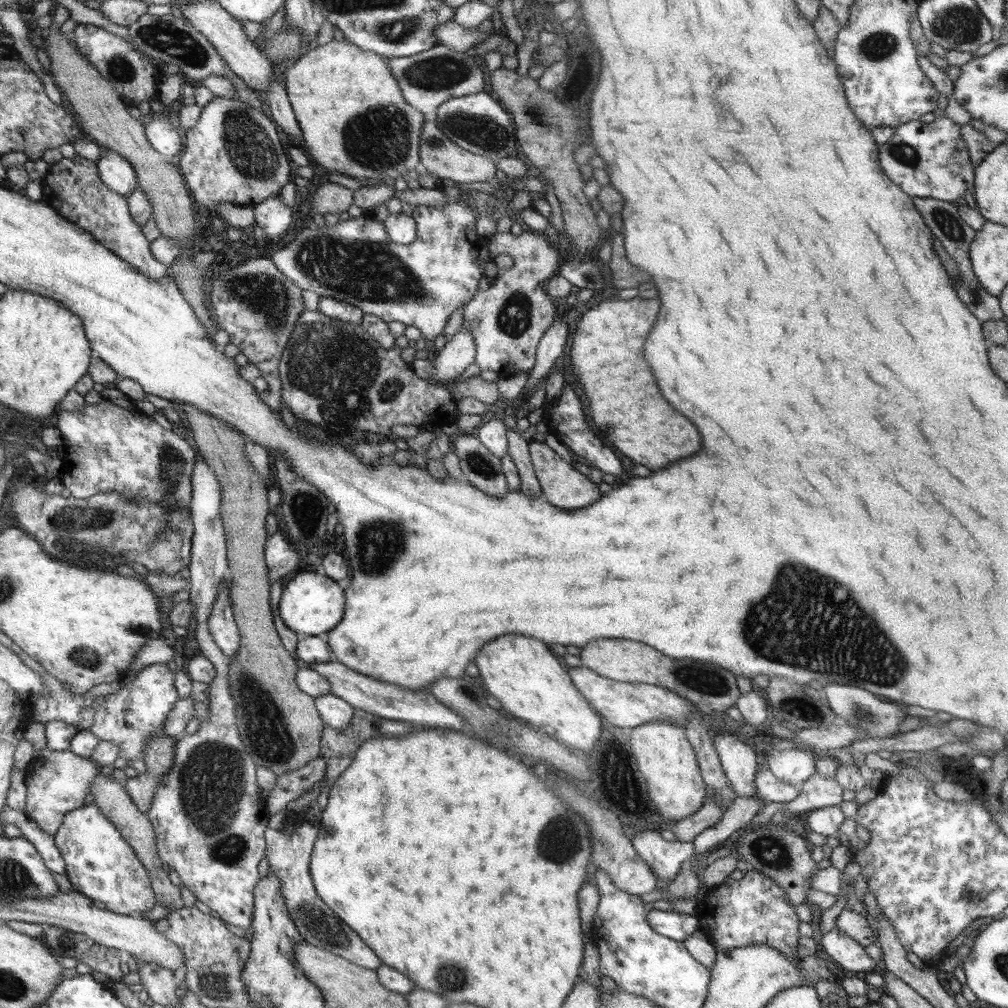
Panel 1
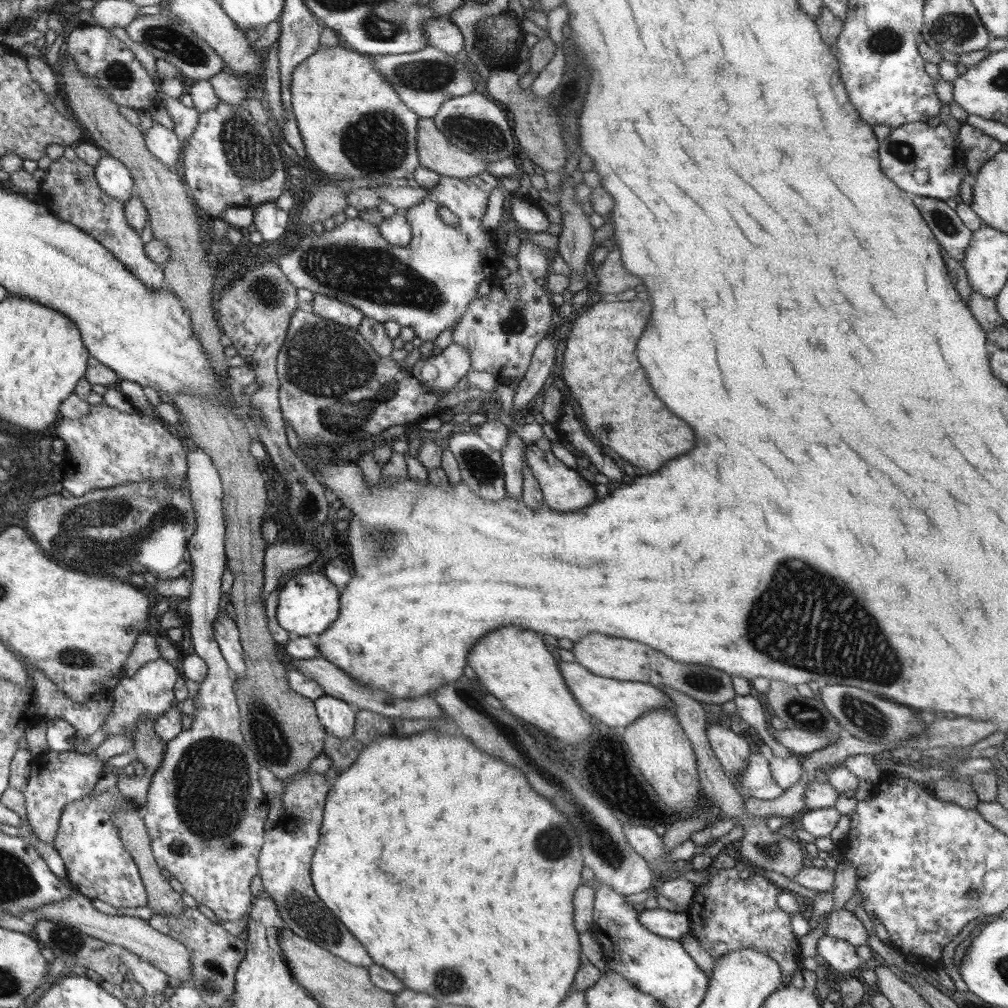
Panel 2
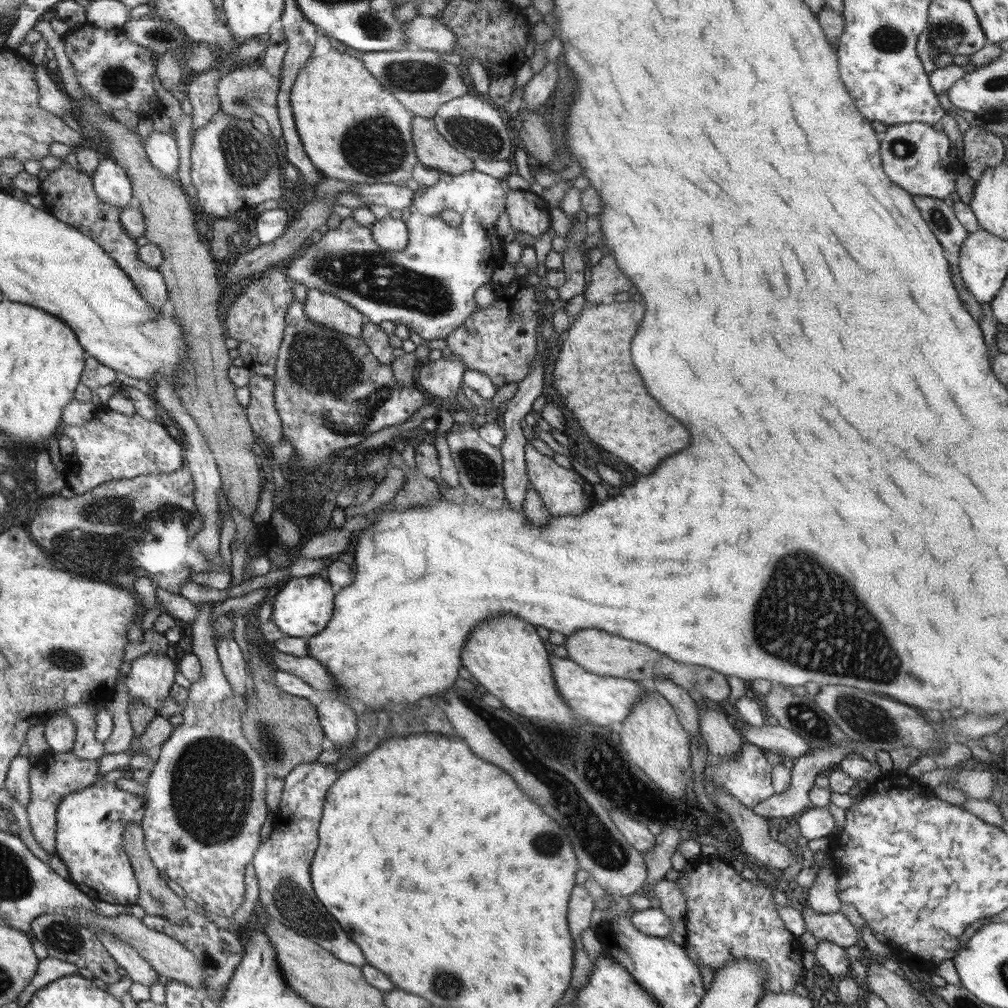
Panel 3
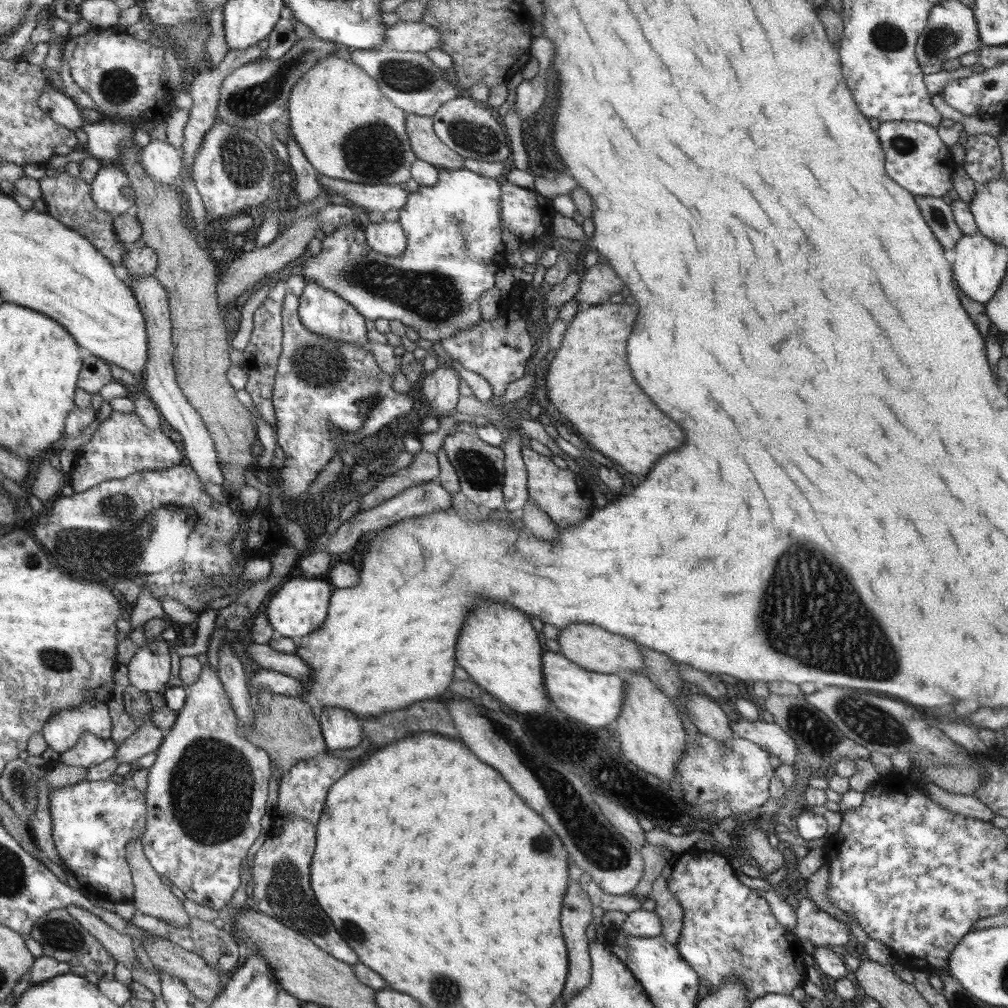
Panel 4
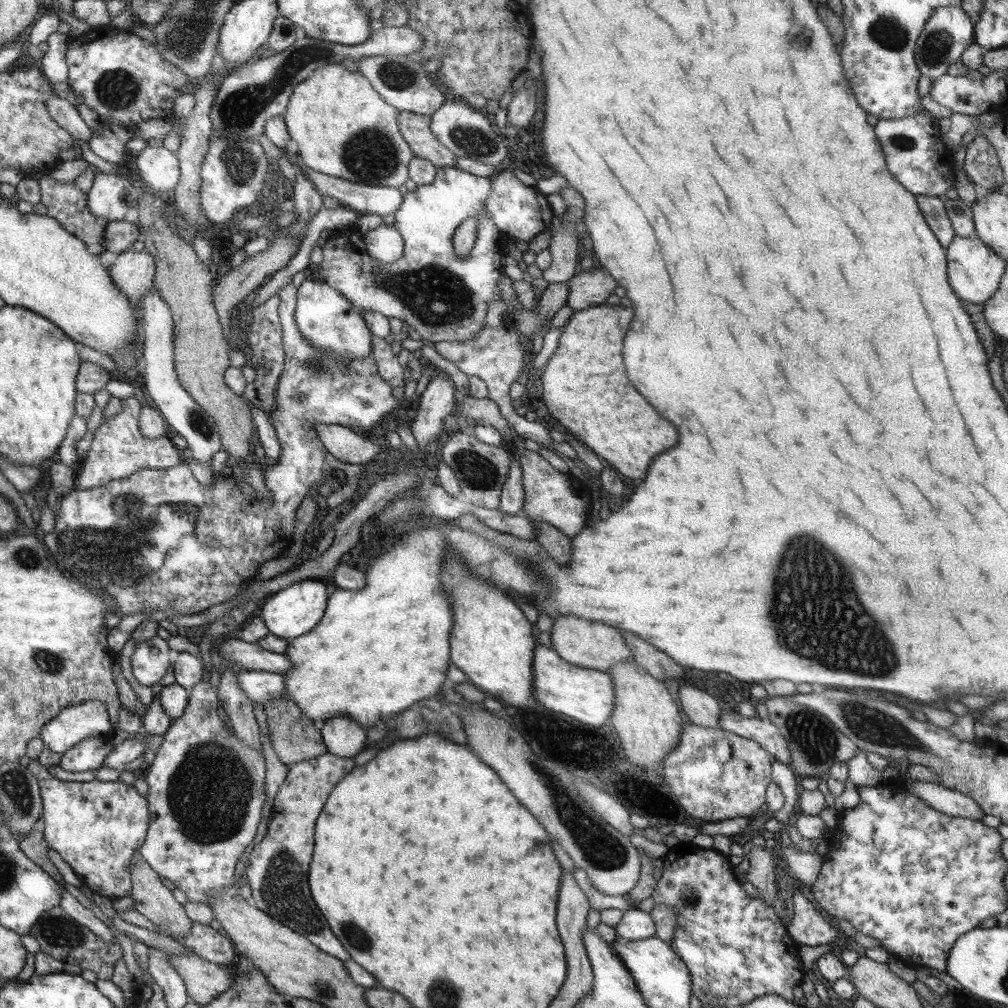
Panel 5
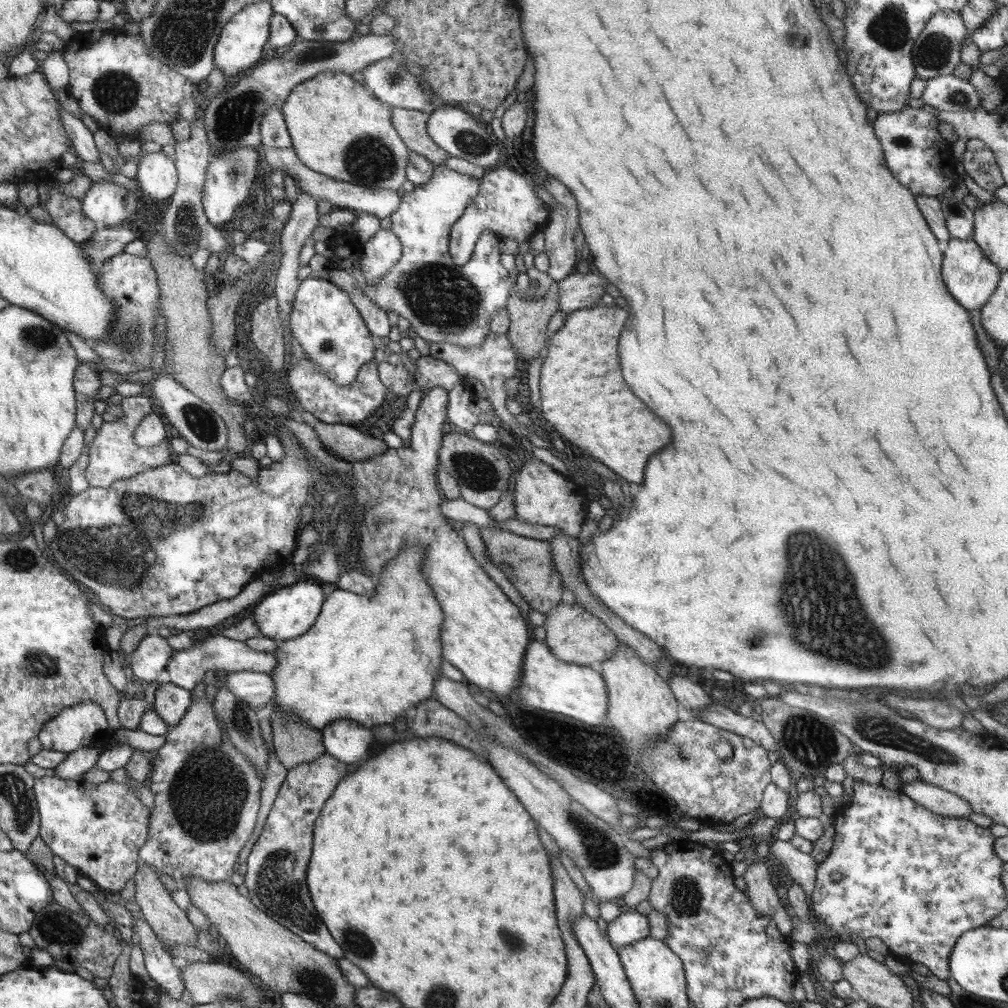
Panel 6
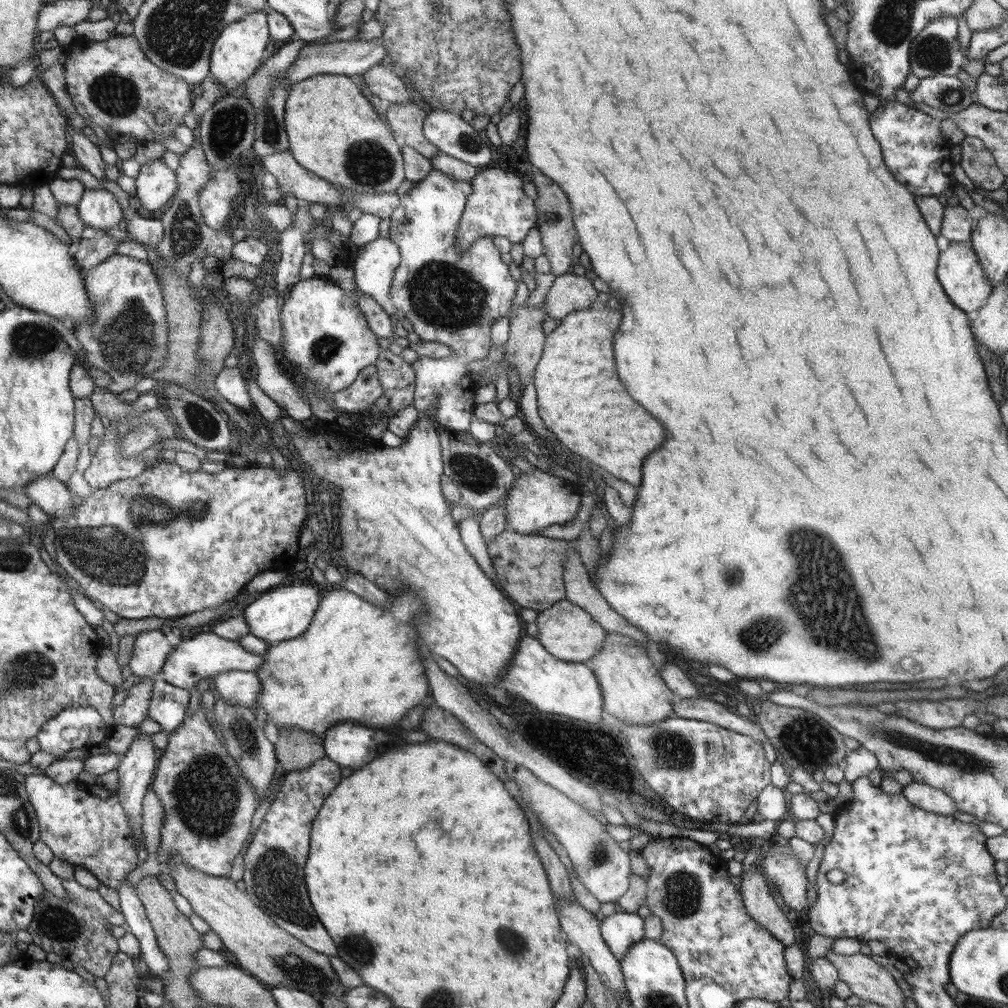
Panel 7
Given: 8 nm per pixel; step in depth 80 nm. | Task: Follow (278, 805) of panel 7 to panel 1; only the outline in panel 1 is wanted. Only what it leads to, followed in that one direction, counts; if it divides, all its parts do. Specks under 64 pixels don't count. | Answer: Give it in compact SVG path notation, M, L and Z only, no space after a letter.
M313 800L302 811L302 824L297 823L297 829L291 834L283 833L280 829L271 829L266 832L266 860L268 860L269 872L275 874L280 881L283 900L289 915L293 917L294 924L297 925L298 932L307 943L318 945L328 952L336 953L346 960L353 961L354 964L361 965L362 968L374 969L384 965L380 957L364 940L358 936L354 929L350 928L341 918L336 918L333 910L325 903L316 891L313 883L309 862L314 848L314 843L318 838L320 828L320 817L323 813L317 800Z

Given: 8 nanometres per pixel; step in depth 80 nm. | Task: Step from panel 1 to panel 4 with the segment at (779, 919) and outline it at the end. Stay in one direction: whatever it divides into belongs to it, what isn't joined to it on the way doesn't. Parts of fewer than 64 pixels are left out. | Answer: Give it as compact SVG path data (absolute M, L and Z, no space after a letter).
M690 847L678 855L671 867L672 874L667 877L666 884L683 908L683 927L675 944L684 959L702 975L701 983L709 986L706 994L716 992L721 987L719 984L724 984L732 975L745 982L751 1002L765 994L791 996L794 988L803 985L807 966L802 942L774 917L764 897L752 892L736 878L734 868L724 855Z

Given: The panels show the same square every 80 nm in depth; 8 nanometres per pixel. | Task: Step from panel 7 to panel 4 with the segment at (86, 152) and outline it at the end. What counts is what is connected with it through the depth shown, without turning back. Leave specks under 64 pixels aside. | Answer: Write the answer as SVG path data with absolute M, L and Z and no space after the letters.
M52 83L47 84L44 94L40 97L40 106L54 121L66 129L78 131L86 122L82 108L65 93L58 91Z

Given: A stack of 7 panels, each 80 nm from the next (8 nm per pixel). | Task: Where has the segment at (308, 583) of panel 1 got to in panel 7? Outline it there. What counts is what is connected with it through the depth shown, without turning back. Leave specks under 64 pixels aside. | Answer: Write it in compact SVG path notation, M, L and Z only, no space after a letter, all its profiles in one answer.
M302 584L300 586L280 586L262 593L244 610L244 623L248 625L249 633L268 644L276 644L293 640L305 635L310 623L321 606L318 586Z

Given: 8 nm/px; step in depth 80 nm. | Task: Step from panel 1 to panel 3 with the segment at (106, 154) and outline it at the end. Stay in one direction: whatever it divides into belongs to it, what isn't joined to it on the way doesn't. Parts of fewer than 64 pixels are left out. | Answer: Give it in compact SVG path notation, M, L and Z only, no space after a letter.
M103 155L92 178L97 195L106 204L120 210L130 206L133 185L125 169L116 161Z

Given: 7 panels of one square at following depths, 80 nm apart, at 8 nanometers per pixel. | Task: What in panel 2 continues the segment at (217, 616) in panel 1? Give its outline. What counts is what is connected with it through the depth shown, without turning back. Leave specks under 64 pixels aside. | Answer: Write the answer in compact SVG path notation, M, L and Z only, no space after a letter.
M226 610L218 616L217 627L214 628L214 637L221 648L222 654L229 663L232 675L242 678L245 675L245 656L241 646L240 629L237 622L230 618Z

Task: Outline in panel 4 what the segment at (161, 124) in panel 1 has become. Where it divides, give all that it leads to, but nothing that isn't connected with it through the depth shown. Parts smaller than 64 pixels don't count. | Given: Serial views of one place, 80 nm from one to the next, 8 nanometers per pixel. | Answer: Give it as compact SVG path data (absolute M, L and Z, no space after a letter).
M152 140L142 149L141 158L146 173L160 184L174 185L180 176L183 152L172 147L168 140Z

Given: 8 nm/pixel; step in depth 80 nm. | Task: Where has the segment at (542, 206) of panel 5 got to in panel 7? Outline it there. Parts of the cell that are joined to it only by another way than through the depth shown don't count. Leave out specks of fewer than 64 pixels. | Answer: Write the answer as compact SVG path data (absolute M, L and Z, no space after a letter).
M480 168L472 178L473 192L469 196L463 218L458 224L458 250L465 251L474 241L486 236L504 236L512 243L521 243L532 228L536 229L534 199L524 195L522 181L512 172L500 168Z

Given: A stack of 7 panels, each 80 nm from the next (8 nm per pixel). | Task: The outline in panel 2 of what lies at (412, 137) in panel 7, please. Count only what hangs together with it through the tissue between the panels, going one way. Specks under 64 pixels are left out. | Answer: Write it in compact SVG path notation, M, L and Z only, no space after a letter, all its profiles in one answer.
M432 119L420 120L417 130L417 153L420 154L421 167L457 179L469 179L488 171L486 161L458 148Z

